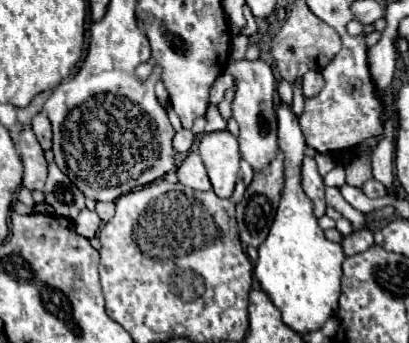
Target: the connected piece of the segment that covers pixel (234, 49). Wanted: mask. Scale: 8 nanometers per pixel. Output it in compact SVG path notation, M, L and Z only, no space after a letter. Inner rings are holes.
M239 34L231 40L231 58L241 60L245 56L245 50L249 46L249 36L247 34Z

